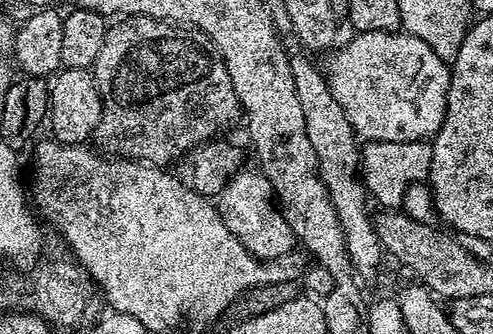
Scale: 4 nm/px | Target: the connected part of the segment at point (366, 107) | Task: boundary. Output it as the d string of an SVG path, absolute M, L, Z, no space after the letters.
M401 29L363 30L353 35L346 46L339 45L325 55L324 75L332 96L336 98L359 139L366 142L425 142L433 139L444 124L450 66L424 40Z

